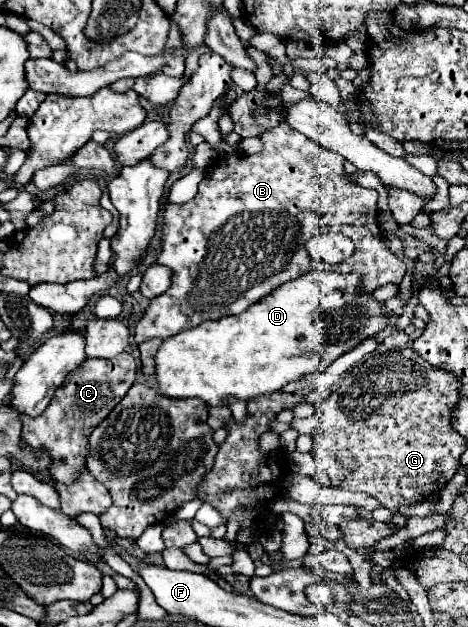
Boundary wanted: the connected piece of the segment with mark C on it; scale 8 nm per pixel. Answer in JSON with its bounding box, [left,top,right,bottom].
[22,352,136,482]

